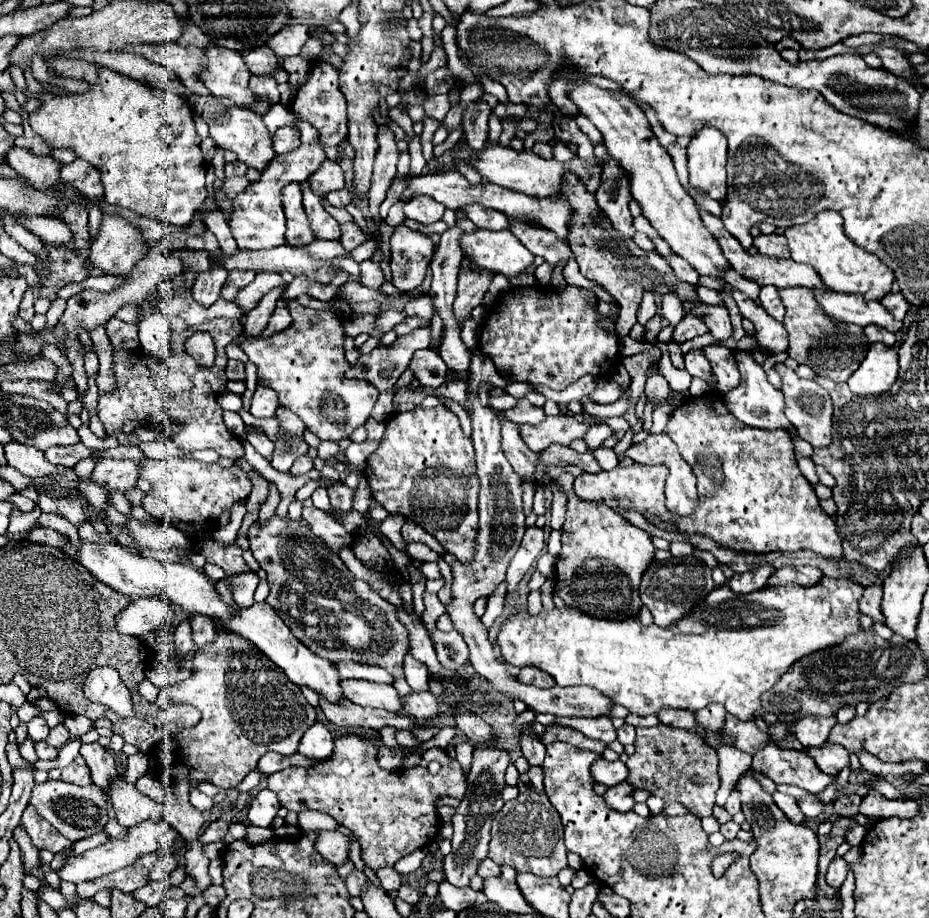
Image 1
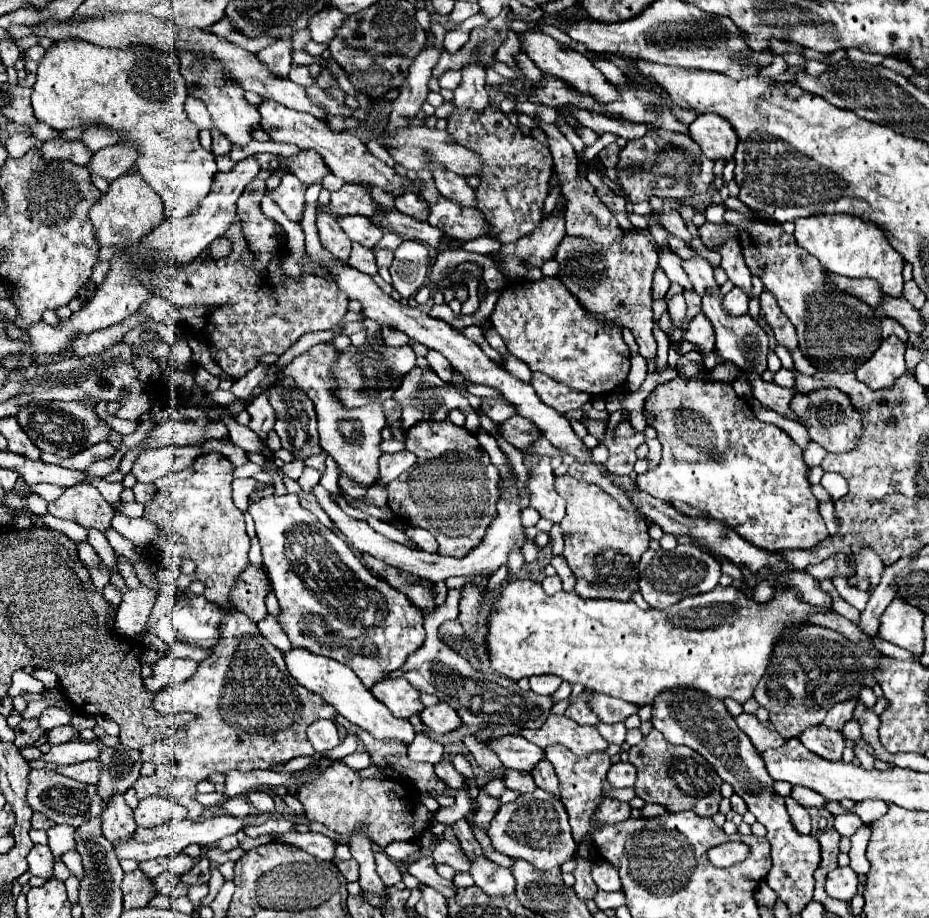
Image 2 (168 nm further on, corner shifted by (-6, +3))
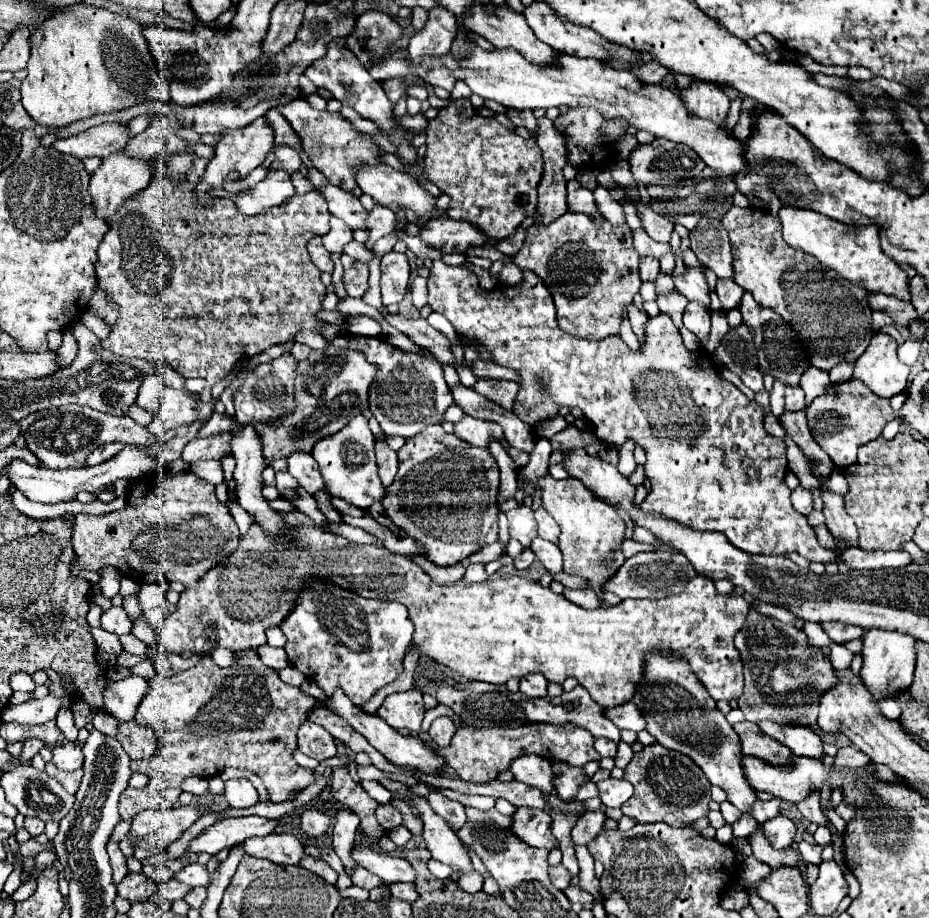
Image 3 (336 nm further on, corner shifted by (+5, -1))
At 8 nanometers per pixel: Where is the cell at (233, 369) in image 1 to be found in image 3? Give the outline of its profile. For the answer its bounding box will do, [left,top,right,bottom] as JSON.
[96,155,330,435]

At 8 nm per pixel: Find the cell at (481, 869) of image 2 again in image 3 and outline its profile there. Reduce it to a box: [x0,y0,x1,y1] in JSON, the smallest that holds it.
[410,795,472,873]

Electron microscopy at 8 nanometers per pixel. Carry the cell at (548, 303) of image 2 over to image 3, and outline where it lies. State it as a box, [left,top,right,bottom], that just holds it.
[428,259,838,563]

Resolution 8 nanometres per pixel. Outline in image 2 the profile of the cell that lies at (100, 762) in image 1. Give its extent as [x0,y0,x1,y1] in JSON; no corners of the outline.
[101,793,137,841]

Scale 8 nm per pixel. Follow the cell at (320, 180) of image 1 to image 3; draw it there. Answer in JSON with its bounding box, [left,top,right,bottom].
[270,145,302,173]

